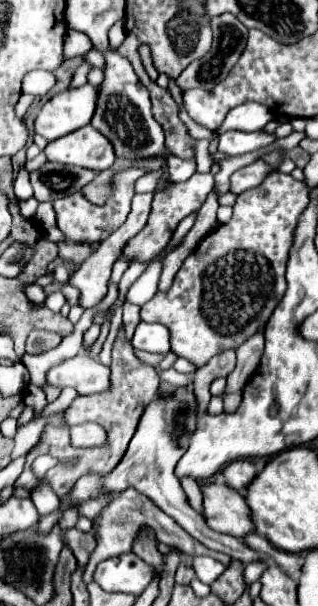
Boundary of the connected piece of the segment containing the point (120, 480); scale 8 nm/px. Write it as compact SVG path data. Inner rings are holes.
M175 387L173 391L159 393L153 399L153 403L149 403L145 407L145 411L143 411L143 415L139 419L137 431L135 431L135 435L133 435L133 439L129 443L129 449L127 449L125 457L121 459L121 463L111 473L107 473L105 477L85 475L85 477L77 479L71 497L61 499L61 507L55 513L51 513L47 517L41 517L37 529L41 533L49 533L49 529L61 517L61 511L65 511L69 507L79 507L83 501L95 499L95 497L99 497L105 491L121 493L127 487L133 487L133 489L141 491L143 495L147 495L149 499L153 499L153 503L157 507L161 507L169 517L173 517L191 537L201 541L205 547L209 547L213 551L221 551L221 553L229 555L231 559L239 559L245 565L249 561L255 561L257 553L251 551L241 539L225 535L225 533L217 533L217 531L207 527L207 523L201 517L201 513L197 513L191 507L191 503L189 503L189 499L187 499L187 495L185 495L185 491L183 491L183 487L181 487L181 483L179 483L179 479L175 475L175 465L181 459L181 455L185 455L185 451L189 447L191 433L195 429L197 429L197 397L195 397L195 393L189 387Z

